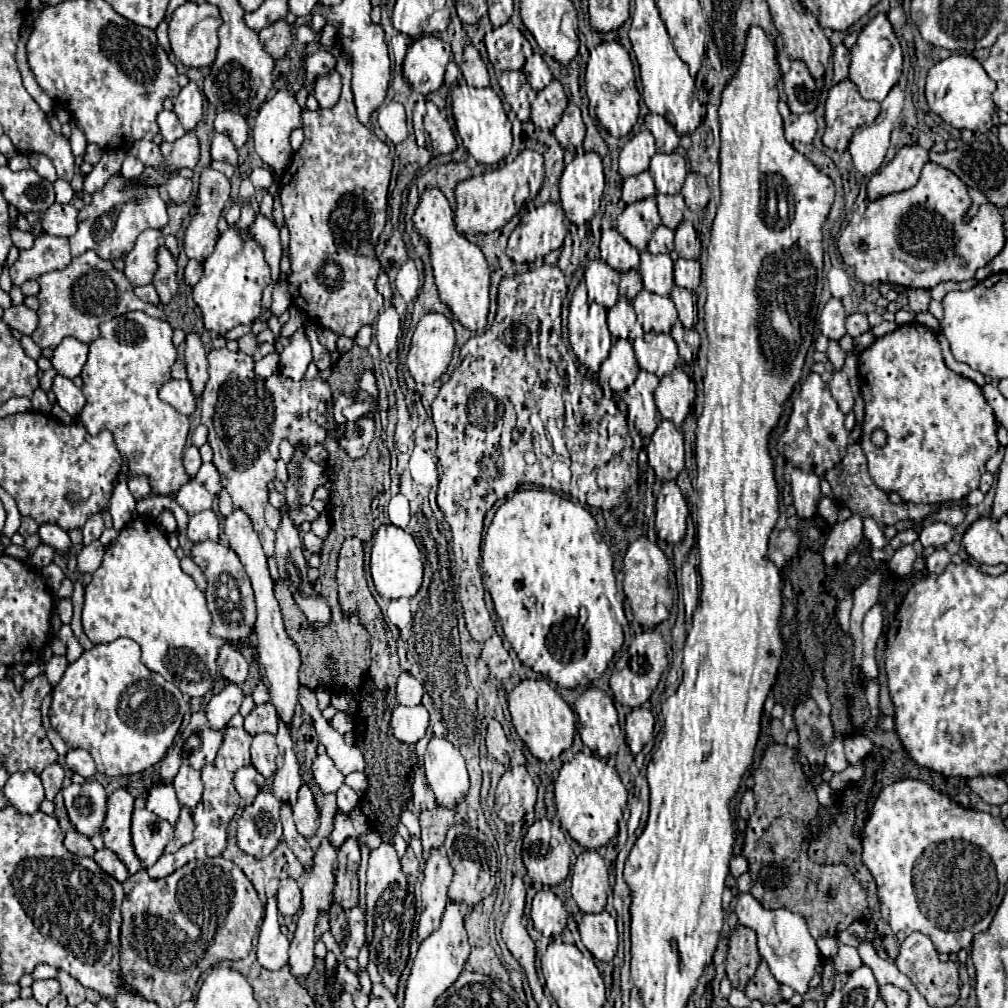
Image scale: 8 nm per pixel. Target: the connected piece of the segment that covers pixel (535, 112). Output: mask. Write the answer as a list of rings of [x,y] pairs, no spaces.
[[[552,80],[546,88],[536,94],[532,102],[532,122],[542,130],[552,130],[564,112],[568,98],[558,80]]]

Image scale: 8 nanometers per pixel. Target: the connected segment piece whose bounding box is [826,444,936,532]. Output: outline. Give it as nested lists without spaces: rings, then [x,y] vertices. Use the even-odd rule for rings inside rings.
[[[850,444],[848,446],[848,452],[842,458],[842,462],[836,468],[832,468],[832,470],[826,472],[826,480],[830,482],[834,496],[836,496],[836,500],[842,506],[850,508],[852,512],[862,514],[864,518],[866,516],[874,518],[878,526],[892,526],[892,524],[896,524],[900,520],[910,520],[914,524],[912,530],[914,532],[920,532],[922,526],[924,526],[924,520],[930,518],[936,512],[936,506],[932,506],[932,504],[908,504],[908,502],[892,504],[888,500],[888,494],[884,490],[880,490],[874,484],[874,480],[870,478],[870,474],[868,474],[868,462],[866,462],[866,456],[864,456],[860,444]]]

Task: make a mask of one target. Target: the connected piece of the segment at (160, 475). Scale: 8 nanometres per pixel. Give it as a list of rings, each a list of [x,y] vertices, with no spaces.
[[[126,312],[104,324],[100,324],[100,336],[90,344],[88,362],[82,370],[86,406],[78,420],[88,428],[88,432],[98,434],[100,430],[110,430],[114,442],[124,458],[130,462],[130,476],[146,474],[150,478],[152,490],[156,494],[176,494],[180,484],[190,478],[182,466],[182,450],[188,438],[188,416],[176,412],[170,404],[158,398],[158,388],[170,380],[170,366],[176,362],[176,348],[172,346],[172,326],[158,318],[150,318],[146,312]]]

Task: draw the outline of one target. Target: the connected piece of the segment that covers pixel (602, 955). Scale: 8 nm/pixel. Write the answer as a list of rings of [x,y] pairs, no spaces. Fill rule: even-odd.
[[[604,910],[598,914],[584,914],[578,924],[582,944],[592,952],[592,956],[600,962],[610,962],[616,956],[618,948],[618,932],[616,920]]]

